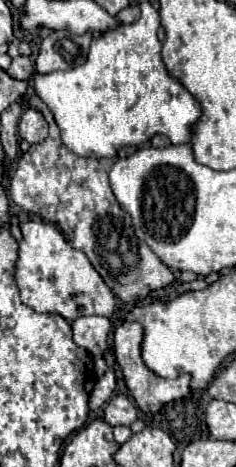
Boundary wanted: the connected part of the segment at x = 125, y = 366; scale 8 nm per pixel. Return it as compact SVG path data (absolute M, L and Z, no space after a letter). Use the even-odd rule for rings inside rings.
M122 323L120 327L114 329L114 357L116 357L116 363L122 367L128 393L134 397L136 405L144 413L158 413L166 403L178 401L178 399L184 399L184 397L190 395L188 381L186 381L190 377L186 375L184 379L168 381L168 379L160 379L158 375L154 375L142 361L140 343L142 343L142 325L140 323Z

